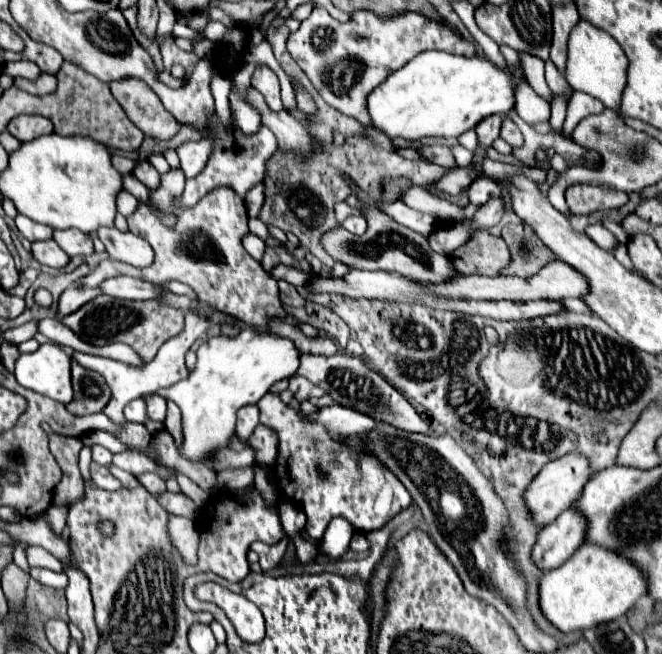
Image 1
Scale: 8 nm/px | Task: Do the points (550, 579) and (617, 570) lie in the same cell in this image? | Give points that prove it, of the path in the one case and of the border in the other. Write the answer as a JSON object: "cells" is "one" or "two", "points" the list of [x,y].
{"cells":"one","points":[[584,577]]}

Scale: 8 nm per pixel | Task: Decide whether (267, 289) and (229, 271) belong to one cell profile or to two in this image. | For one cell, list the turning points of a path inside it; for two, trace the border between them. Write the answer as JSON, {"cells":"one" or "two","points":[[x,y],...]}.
{"cells":"one","points":[[241,290]]}

